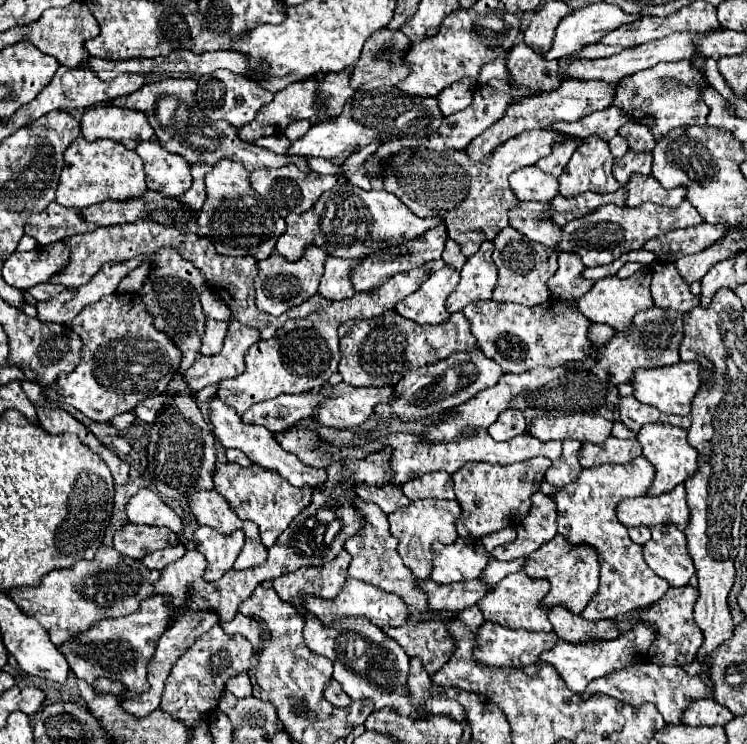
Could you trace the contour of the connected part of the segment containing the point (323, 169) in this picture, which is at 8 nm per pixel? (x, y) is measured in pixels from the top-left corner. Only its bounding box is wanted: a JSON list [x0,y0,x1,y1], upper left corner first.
[307,158,339,174]

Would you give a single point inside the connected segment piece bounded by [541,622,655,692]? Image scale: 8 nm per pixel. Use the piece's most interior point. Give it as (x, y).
(578, 664)

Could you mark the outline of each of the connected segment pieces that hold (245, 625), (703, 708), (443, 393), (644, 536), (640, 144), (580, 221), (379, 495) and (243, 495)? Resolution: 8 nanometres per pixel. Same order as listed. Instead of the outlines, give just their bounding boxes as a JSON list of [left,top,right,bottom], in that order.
[[219,612,259,652],[683,698,731,726],[373,348,503,420],[629,526,651,546],[619,122,655,152],[557,200,703,266],[355,484,411,514],[215,464,311,548]]

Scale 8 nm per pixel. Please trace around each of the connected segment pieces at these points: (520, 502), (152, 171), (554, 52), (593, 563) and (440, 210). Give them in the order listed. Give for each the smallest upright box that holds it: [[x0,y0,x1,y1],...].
[[453,458,551,538],[137,140,191,198],[541,2,639,60],[523,536,599,612],[383,130,567,256]]

